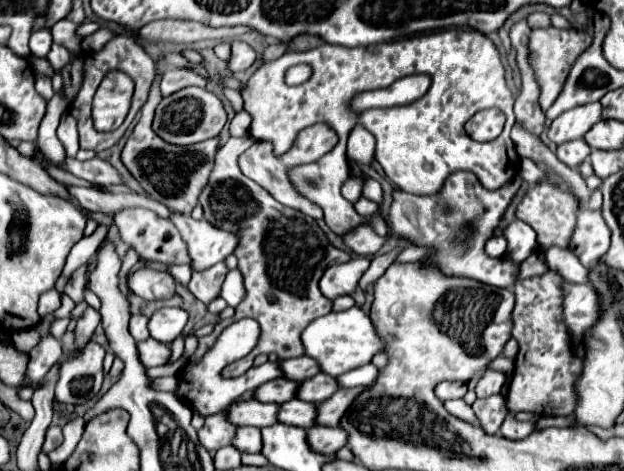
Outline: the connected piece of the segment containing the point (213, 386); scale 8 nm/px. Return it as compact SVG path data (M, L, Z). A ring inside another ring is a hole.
M245 318L245 320L237 320L233 322L229 328L223 330L223 334L219 336L219 340L215 342L215 346L205 354L205 358L199 362L199 364L193 364L193 366L187 366L181 370L179 374L179 390L177 390L177 396L189 404L189 406L195 406L203 416L209 416L213 412L219 412L223 410L227 404L231 404L233 400L237 400L237 396L243 392L243 390L255 390L257 386L273 380L273 378L279 378L281 376L281 370L277 370L277 362L271 364L263 364L259 368L249 368L247 374L243 376L237 376L237 378L223 378L221 376L221 370L235 362L235 360L241 360L245 354L249 354L253 350L253 346L257 344L257 338L261 336L261 328L257 326L257 322L253 318Z

